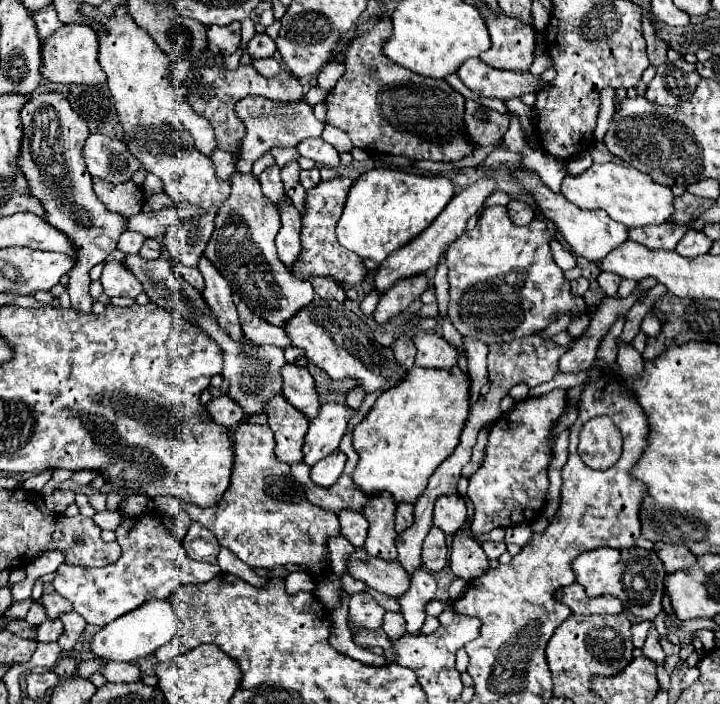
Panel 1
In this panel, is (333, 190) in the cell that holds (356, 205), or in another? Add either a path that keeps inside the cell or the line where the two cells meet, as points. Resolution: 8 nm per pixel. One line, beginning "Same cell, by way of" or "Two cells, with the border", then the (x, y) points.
Two cells, with the border (354, 180), (354, 184), (349, 190), (342, 216), (336, 225), (336, 237), (338, 243), (343, 248), (354, 252), (354, 255), (361, 257), (365, 262)

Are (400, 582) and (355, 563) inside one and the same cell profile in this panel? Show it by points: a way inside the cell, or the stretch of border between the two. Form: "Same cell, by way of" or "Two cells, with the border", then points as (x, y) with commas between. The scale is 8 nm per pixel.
Same cell, by way of (379, 581)

